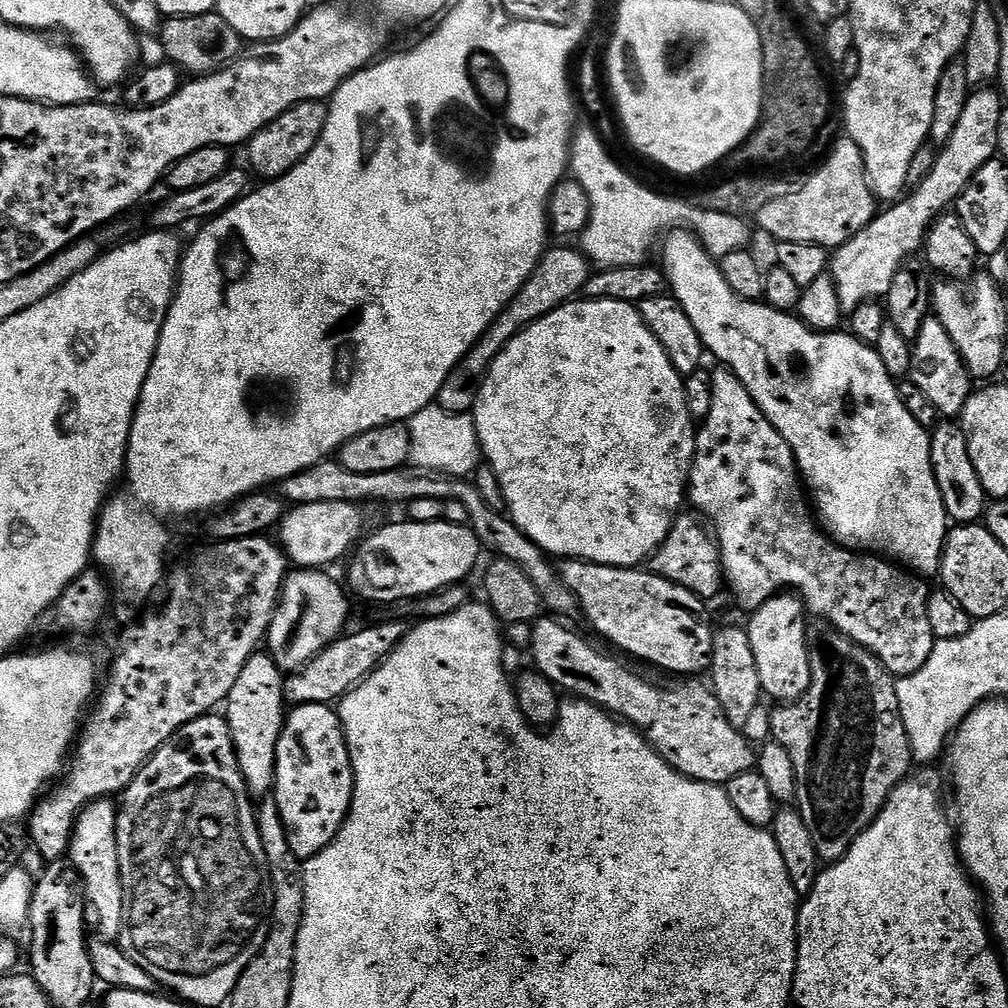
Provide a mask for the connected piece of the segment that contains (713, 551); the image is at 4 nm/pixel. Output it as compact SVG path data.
M677 515L670 534L650 558L650 568L656 575L690 590L701 601L712 600L719 594L720 588L722 592L724 580L724 570L720 566L720 548L710 535L709 529L695 515L684 515Z

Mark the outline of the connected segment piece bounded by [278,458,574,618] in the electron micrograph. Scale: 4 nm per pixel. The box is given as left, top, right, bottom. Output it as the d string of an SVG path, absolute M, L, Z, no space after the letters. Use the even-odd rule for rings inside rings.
M329 458L310 466L305 472L281 480L278 492L292 506L343 500L357 506L363 505L363 500L381 500L384 504L397 506L403 506L414 498L457 500L462 502L462 506L468 511L471 530L478 538L481 549L488 551L489 548L493 552L493 557L514 562L514 566L518 566L518 570L522 570L522 574L526 574L526 578L537 588L542 597L543 607L552 611L549 613L564 618L564 615L574 608L574 598L562 587L553 561L503 511L486 506L486 502L482 502L482 494L478 494L475 483L467 479L453 478L439 472L413 470L408 466L386 470L382 474L354 474L354 470L346 470L335 459Z

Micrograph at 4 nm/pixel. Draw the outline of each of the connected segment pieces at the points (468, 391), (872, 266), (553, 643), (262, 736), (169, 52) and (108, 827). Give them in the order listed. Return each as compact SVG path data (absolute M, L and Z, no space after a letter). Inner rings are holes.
M552 246L545 251L539 266L532 272L532 277L521 286L516 297L496 315L494 322L484 331L480 341L456 363L454 370L450 370L446 382L442 382L438 390L434 401L435 407L450 414L471 413L476 406L480 384L484 381L484 376L497 354L528 325L550 314L555 308L577 299L583 293L590 275L590 261L583 251L573 248Z
M988 86L981 87L979 90L973 91L969 95L968 101L966 102L966 110L962 110L962 118L958 121L958 127L954 129L954 134L946 141L944 145L939 149L938 155L936 157L936 165L934 170L930 170L930 174L926 174L924 181L920 183L914 189L911 189L903 198L895 201L891 206L885 207L888 208L881 211L877 216L866 225L858 234L854 234L854 238L850 238L845 242L841 248L835 249L830 256L830 275L832 281L834 282L834 290L838 290L838 302L840 303L840 311L844 314L851 314L853 310L860 304L866 304L869 302L879 301L881 298L887 297L888 291L890 290L890 282L894 282L894 274L898 274L898 270L904 267L905 264L909 263L913 259L912 256L921 251L924 247L924 239L928 237L928 231L932 229L932 224L940 216L945 215L955 205L956 201L960 199L960 195L964 192L964 187L974 178L974 174L978 170L982 170L982 166L986 166L986 162L990 162L997 155L996 147L998 146L998 118L1002 111L1002 105L1000 105L1000 96L999 91L991 92L993 89Z
M542 619L531 625L530 660L536 663L535 671L542 673L561 693L588 700L631 724L671 768L691 780L727 786L730 778L753 771L754 748L748 745L745 733L724 717L711 687L703 688L696 678L676 678L673 684L655 684L622 661L587 644L559 619Z
M260 650L252 655L242 666L238 682L230 690L228 699L222 705L222 715L228 721L228 733L232 739L232 748L236 751L236 761L240 767L240 776L244 779L244 788L256 796L264 796L273 791L276 779L276 742L286 719L286 701L284 698L285 673L274 663L267 651Z
M213 10L206 14L193 16L170 16L161 23L158 29L158 39L164 47L165 57L189 77L209 76L220 68L225 68L241 55L242 37L222 18L219 12Z
M111 799L94 800L85 805L70 828L66 849L67 859L72 859L80 880L84 883L84 896L88 899L86 912L96 919L96 928L105 940L115 941L120 935L124 918L124 887L120 884L120 863L116 853L117 805Z

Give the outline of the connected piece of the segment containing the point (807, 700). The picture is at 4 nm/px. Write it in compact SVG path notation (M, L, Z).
M812 622L807 625L806 635L808 638L808 661L810 662L810 690L802 694L802 698L791 702L781 703L772 712L772 736L771 739L777 744L786 746L790 754L790 762L794 762L794 774L796 775L796 799L794 807L799 812L802 822L806 822L806 830L810 830L810 838L814 838L814 850L818 850L821 861L835 862L848 853L848 847L863 834L874 822L874 818L884 803L888 801L888 796L903 780L909 779L911 768L914 768L910 742L906 734L906 726L902 726L902 718L898 710L898 694L896 693L896 680L892 673L887 672L880 665L880 660L867 652L862 646L858 646L846 634L842 634L837 628L832 627L827 622Z

